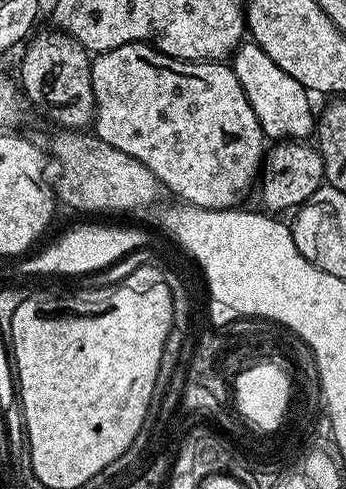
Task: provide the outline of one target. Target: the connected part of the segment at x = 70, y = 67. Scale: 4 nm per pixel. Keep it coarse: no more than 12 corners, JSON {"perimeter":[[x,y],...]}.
{"perimeter":[[73,36],[24,45],[24,99],[65,130],[97,111],[91,56]]}

